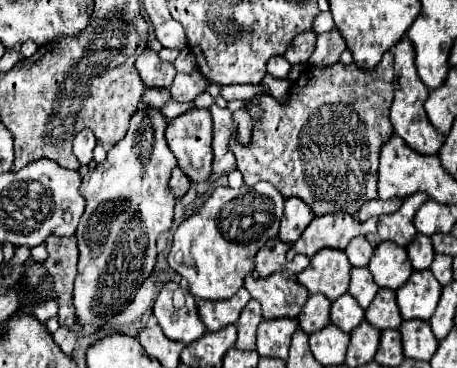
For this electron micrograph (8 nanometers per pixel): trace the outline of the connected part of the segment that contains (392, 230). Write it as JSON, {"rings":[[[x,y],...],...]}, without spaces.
{"rings":[[[415,193],[415,197],[405,197],[397,213],[379,217],[379,231],[375,235],[367,235],[367,239],[373,245],[379,245],[383,241],[393,241],[401,247],[407,247],[417,235],[417,229],[413,225],[413,215],[427,199],[429,197],[423,193]]]}

